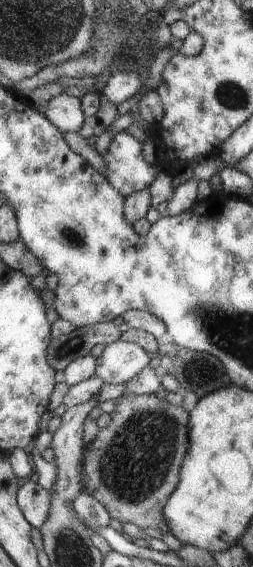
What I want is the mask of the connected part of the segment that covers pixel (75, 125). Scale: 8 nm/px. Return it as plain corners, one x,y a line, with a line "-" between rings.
62,92
55,95
50,101
44,102
40,108
43,114
61,132
77,132
84,121
81,98

